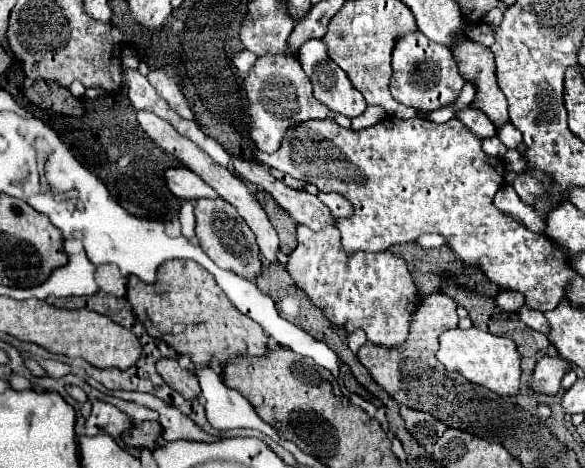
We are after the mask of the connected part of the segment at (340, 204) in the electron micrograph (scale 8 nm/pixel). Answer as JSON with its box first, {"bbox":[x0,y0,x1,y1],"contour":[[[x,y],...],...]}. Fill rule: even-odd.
{"bbox":[318,193,352,217],"contour":[[[318,193],[318,199],[330,207],[334,217],[350,217],[352,215],[352,203],[346,201],[340,193]]]}

